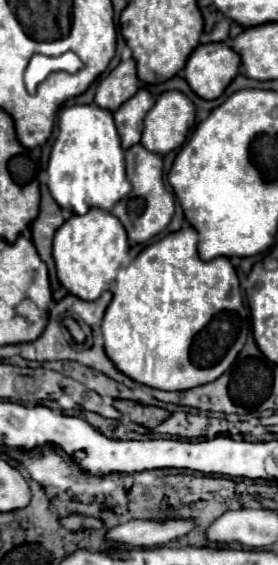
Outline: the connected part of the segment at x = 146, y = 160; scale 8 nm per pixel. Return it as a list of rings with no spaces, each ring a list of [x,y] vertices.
[[[135,144],[125,152],[125,162],[127,162],[127,178],[133,190],[127,198],[123,198],[113,206],[111,214],[119,218],[119,222],[127,230],[129,240],[141,244],[167,228],[175,210],[175,202],[173,202],[173,194],[163,184],[163,160],[159,154],[147,152],[141,144]]]

